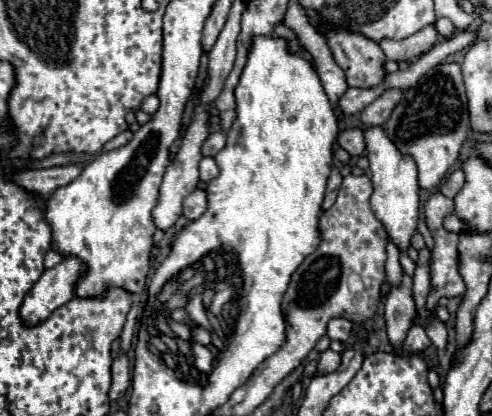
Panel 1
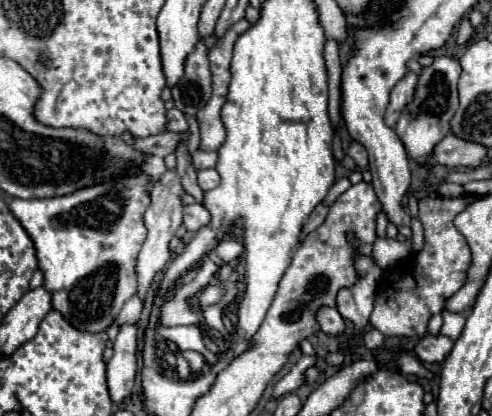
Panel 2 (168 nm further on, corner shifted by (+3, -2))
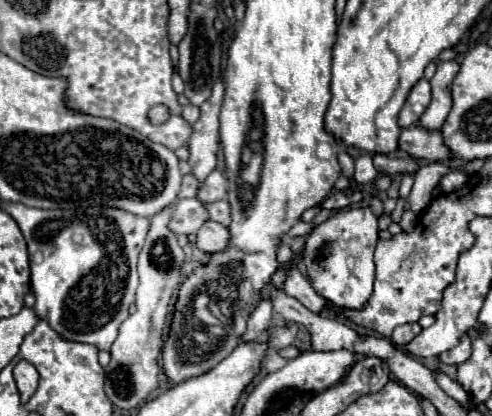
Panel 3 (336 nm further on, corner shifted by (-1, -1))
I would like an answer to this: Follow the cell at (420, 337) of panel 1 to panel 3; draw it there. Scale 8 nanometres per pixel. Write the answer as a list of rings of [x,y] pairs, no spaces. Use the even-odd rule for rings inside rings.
[[[464,335],[464,337],[460,339],[460,343],[458,343],[454,349],[450,349],[450,351],[438,355],[438,359],[440,359],[442,363],[448,363],[448,365],[460,365],[460,363],[464,363],[464,361],[470,357],[470,353],[472,353],[470,337]]]

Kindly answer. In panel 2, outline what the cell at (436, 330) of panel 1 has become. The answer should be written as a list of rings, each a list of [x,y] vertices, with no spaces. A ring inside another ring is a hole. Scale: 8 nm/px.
[[[464,194],[458,198],[440,198],[440,196],[426,196],[418,202],[420,208],[420,222],[424,226],[424,248],[410,258],[410,266],[404,272],[400,272],[400,278],[396,282],[382,282],[376,298],[374,298],[374,310],[370,314],[370,326],[380,330],[384,336],[424,336],[426,326],[432,314],[440,314],[444,308],[446,298],[450,298],[454,292],[458,292],[464,282],[466,282],[466,270],[470,266],[470,248],[464,240],[464,236],[454,228],[454,218],[458,212],[466,210],[466,206],[474,200],[476,196]]]

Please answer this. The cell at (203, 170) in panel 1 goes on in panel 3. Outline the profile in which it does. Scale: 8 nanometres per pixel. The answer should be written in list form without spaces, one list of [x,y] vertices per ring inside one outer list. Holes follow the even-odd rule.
[[[212,171],[198,191],[198,199],[204,203],[226,199],[226,177],[220,171]]]

